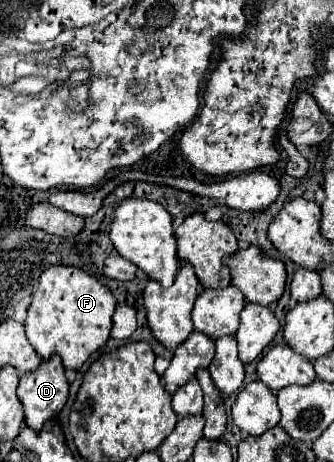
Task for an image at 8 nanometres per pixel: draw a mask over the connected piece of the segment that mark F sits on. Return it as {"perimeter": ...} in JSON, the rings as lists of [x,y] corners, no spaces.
{"perimeter":[[[51,265],[41,273],[39,287],[33,293],[33,303],[25,321],[27,339],[41,359],[59,355],[65,369],[79,371],[81,365],[107,343],[115,307],[115,295],[95,277],[75,267]]]}

